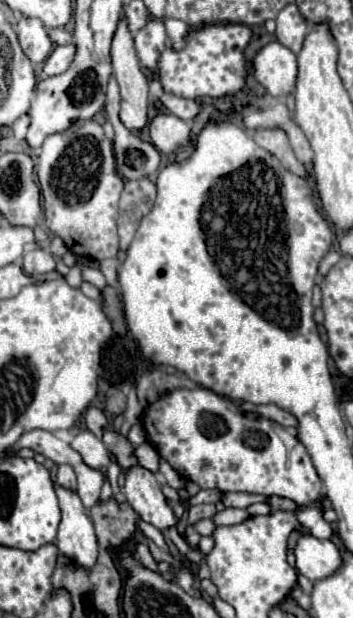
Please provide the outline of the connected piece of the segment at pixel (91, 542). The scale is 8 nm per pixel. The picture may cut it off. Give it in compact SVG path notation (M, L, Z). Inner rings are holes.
M49 466L51 480L55 484L55 494L61 508L61 524L57 532L57 548L67 554L75 564L91 568L97 560L97 538L93 522L75 490L67 490L57 484L57 466Z

